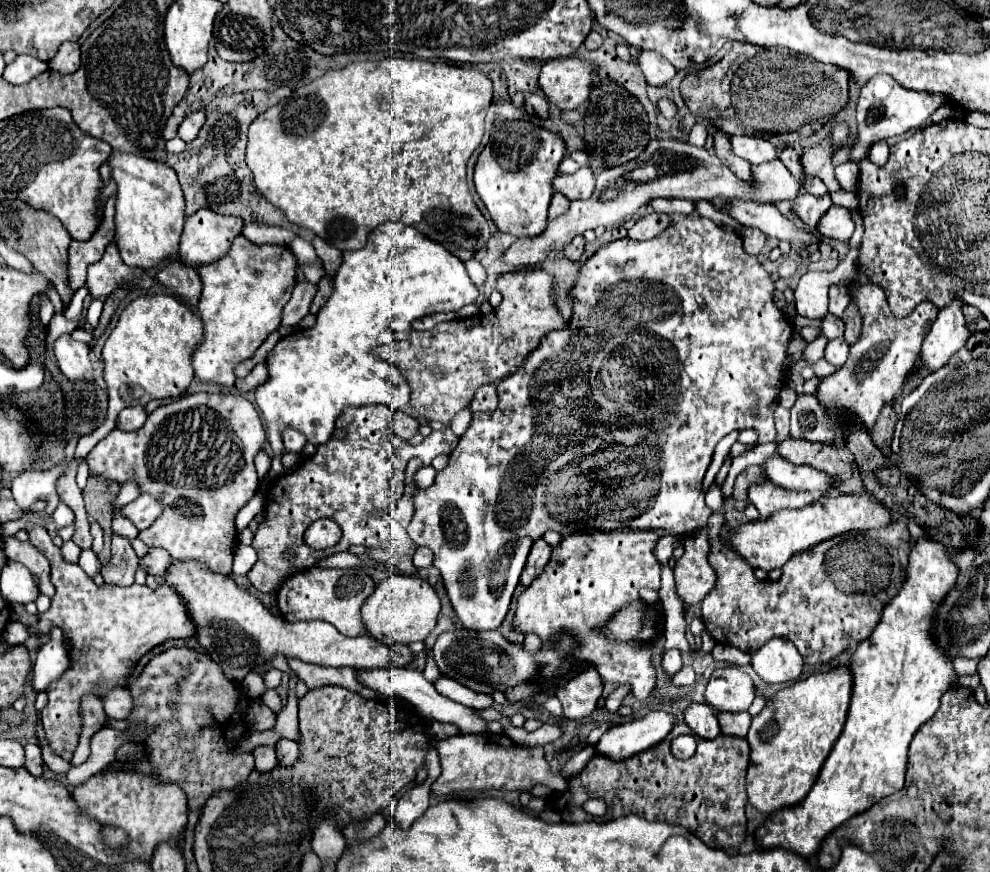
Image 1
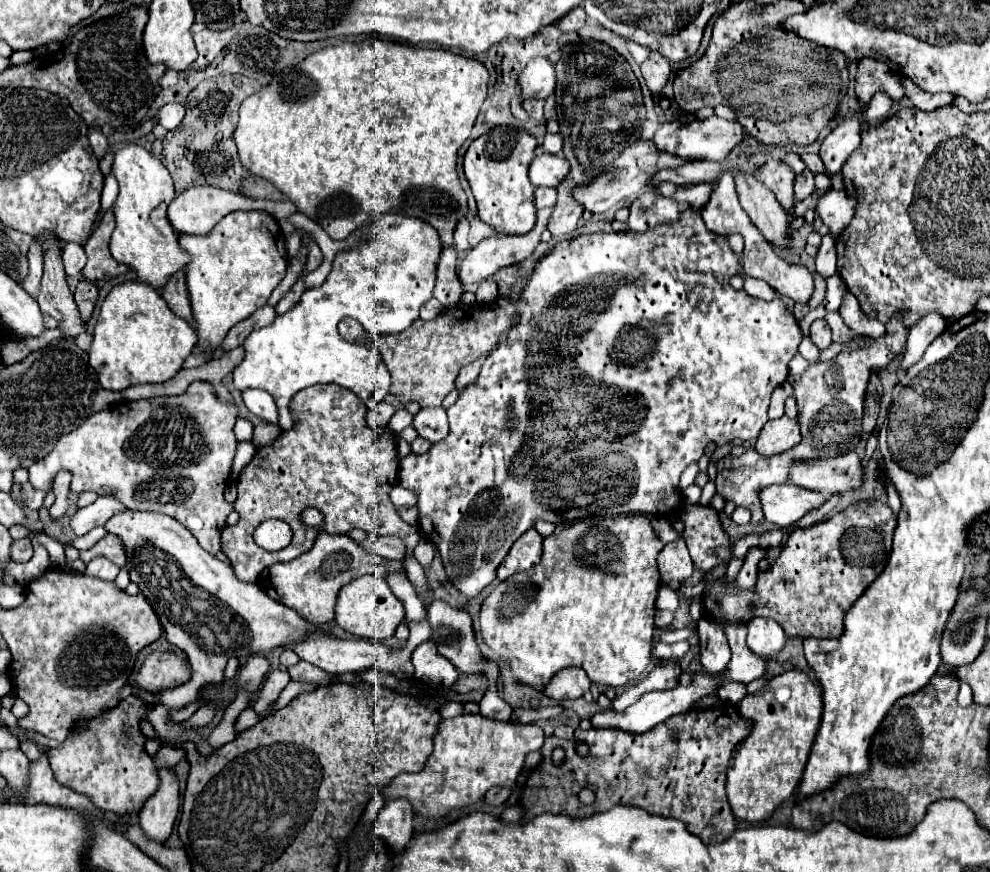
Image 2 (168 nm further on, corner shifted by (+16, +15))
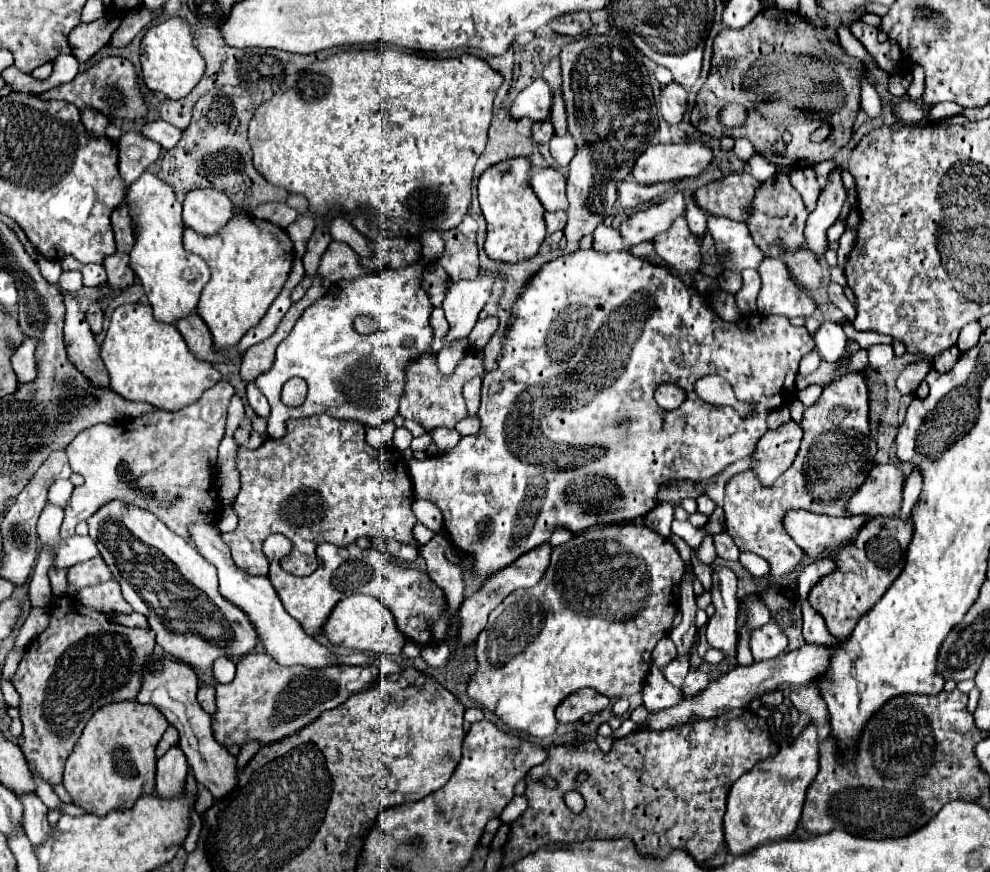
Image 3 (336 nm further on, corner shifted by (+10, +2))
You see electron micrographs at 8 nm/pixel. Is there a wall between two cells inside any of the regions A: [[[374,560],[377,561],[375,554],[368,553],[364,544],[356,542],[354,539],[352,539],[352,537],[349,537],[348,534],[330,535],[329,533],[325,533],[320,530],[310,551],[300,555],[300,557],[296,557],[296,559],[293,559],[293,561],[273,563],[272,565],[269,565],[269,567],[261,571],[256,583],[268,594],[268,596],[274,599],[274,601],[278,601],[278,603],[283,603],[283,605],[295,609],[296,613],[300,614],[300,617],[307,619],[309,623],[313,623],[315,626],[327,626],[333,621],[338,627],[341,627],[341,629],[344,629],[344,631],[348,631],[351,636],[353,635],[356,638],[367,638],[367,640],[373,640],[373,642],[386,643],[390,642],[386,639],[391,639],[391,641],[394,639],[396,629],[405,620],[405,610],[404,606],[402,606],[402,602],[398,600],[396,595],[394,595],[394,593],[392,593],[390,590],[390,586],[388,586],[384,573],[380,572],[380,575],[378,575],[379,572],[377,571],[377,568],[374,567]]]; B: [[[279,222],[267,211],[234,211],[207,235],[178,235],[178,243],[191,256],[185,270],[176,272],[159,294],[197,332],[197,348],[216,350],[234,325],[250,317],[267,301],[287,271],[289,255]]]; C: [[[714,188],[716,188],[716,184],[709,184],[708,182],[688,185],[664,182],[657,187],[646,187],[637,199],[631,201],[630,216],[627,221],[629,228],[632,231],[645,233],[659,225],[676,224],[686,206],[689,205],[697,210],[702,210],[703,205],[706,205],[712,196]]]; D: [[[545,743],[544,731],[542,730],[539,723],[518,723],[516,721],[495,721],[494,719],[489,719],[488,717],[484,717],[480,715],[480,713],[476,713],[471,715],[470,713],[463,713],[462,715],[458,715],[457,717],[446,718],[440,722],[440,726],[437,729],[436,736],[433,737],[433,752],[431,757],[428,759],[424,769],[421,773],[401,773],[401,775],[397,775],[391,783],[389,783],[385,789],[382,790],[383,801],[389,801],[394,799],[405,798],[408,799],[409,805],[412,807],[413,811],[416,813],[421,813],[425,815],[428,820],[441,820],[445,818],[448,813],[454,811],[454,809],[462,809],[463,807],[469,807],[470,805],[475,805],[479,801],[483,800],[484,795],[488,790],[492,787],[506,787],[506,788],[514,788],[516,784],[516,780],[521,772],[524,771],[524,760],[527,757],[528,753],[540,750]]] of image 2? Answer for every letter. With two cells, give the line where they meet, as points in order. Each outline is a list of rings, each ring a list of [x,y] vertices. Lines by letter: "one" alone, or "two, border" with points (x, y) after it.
A: two, border (376, 571), (354, 578), (338, 591), (334, 605), (334, 621)
B: two, border (185, 270), (185, 284), (194, 325)
C: two, border (655, 187), (665, 196), (674, 199), (682, 208)
D: one

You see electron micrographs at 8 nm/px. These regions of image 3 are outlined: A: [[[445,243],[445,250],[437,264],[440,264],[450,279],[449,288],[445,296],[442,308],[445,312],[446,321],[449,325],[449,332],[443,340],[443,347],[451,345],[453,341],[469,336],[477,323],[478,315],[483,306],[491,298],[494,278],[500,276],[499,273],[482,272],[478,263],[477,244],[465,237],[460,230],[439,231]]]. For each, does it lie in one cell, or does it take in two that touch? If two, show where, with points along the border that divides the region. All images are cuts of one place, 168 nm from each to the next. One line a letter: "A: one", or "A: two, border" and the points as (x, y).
A: two, border (481, 272), (470, 279), (450, 281)

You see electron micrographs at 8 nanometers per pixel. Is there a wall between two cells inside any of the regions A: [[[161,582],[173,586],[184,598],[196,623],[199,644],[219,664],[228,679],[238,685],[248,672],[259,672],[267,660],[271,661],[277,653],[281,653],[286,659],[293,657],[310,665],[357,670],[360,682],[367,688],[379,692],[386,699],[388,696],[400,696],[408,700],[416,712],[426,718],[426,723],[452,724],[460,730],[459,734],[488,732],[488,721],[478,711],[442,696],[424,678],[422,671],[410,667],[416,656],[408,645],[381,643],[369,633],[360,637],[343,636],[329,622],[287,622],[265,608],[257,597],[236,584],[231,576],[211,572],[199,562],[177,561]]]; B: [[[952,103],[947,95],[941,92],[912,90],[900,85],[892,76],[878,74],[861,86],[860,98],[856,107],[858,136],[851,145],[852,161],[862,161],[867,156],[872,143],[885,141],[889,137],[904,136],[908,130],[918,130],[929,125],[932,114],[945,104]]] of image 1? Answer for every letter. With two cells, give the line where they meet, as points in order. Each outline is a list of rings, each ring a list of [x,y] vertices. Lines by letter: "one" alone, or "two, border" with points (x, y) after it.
A: two, border (409, 667), (400, 667), (392, 664), (384, 668), (360, 669), (358, 671)
B: one

